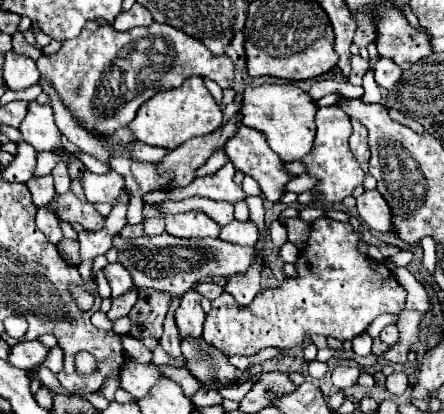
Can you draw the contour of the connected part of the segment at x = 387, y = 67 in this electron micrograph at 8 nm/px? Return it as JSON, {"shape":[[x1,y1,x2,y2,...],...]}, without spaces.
{"shape":[[379,59,375,63,375,83,383,89,393,89,395,83,401,79,401,69,397,69,397,65,393,65,393,61,385,61]]}

